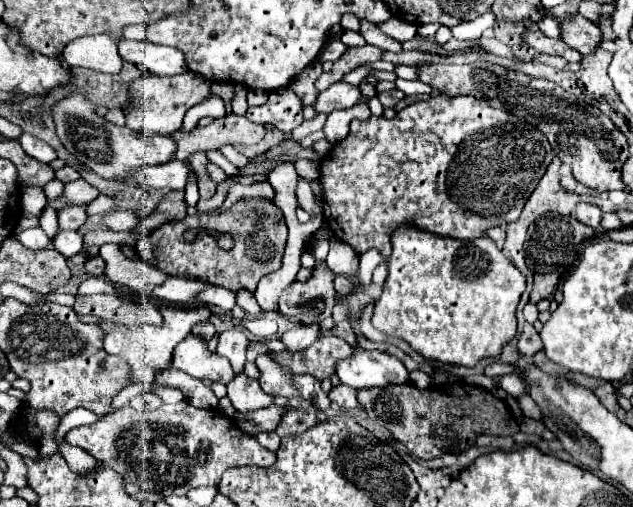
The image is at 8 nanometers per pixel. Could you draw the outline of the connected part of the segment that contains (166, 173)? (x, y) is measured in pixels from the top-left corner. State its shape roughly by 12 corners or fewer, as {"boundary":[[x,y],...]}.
{"boundary":[[181,160],[145,166],[135,182],[185,190],[191,166]]}

